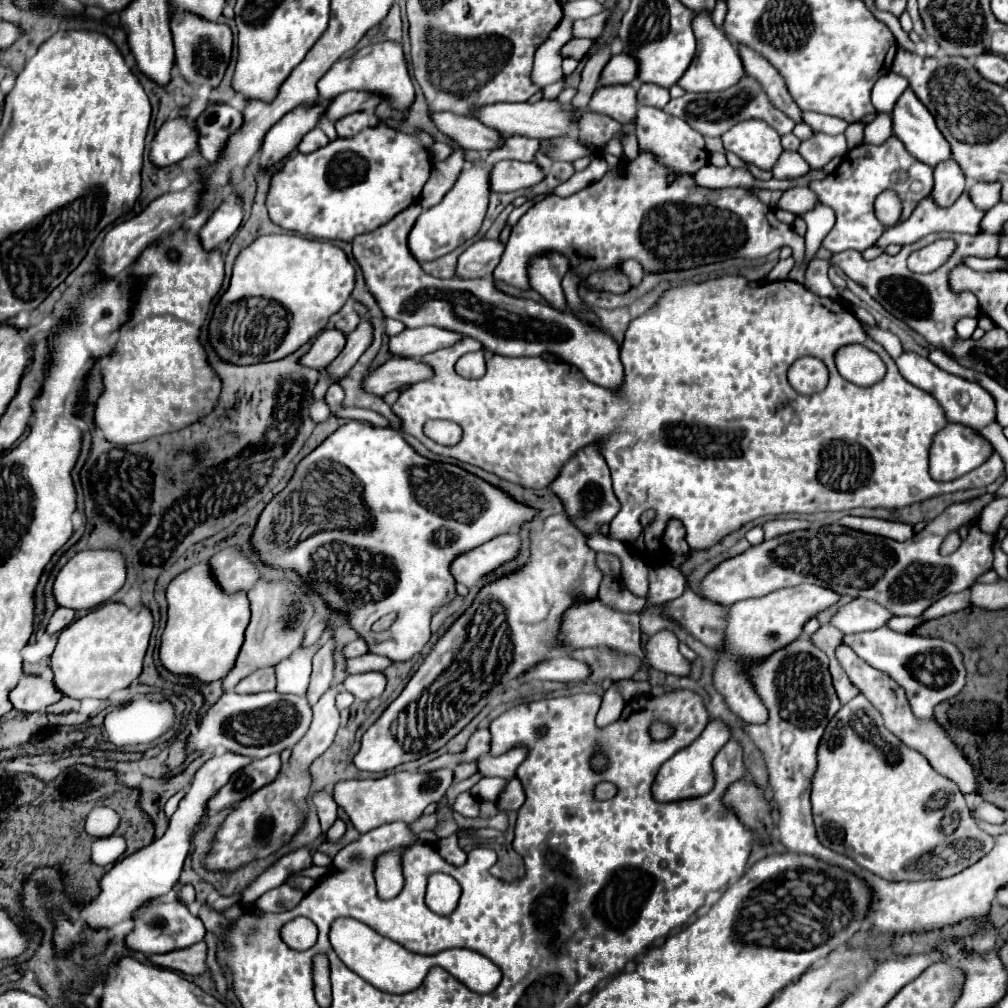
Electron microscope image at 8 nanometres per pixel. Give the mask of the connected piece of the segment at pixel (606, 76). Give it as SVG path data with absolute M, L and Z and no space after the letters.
M616 54L610 58L608 66L604 68L600 82L602 84L628 84L634 82L638 76L638 60L632 54Z

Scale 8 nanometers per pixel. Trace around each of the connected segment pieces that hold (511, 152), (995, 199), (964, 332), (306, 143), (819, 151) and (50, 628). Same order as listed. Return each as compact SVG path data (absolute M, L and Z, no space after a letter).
M513 136L498 150L492 150L486 156L486 166L494 166L500 160L518 160L518 162L534 162L534 154L538 152L540 140L524 136Z
M974 182L970 186L972 202L976 204L976 208L990 210L1000 202L1000 188L1000 182Z
M960 318L956 324L956 332L960 338L970 338L978 326L978 318Z
M314 128L314 130L310 130L308 134L304 134L304 138L302 138L300 144L298 144L298 150L304 152L304 154L308 154L308 152L314 152L316 148L322 148L322 146L328 144L328 142L330 142L328 136L326 136L320 128Z
M814 132L798 148L800 156L810 164L811 169L821 169L834 156L846 154L846 150L848 150L848 146L846 146L844 134L830 136L830 134L824 134L824 132Z
M56 608L56 612L52 614L52 618L48 620L48 626L46 626L46 632L52 634L52 632L60 632L64 630L72 620L74 620L74 610L70 608Z

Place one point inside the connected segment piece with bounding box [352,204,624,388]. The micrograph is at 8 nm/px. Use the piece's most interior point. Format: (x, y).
(506, 325)

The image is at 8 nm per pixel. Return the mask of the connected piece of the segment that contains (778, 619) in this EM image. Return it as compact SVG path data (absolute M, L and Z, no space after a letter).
M800 584L794 588L766 594L764 598L740 600L730 606L726 642L714 672L714 686L724 696L732 712L736 712L748 724L764 724L764 720L768 720L768 710L764 708L764 704L760 704L756 692L752 692L752 684L748 684L748 676L744 676L744 664L748 664L748 660L762 660L764 656L768 656L768 652L774 652L776 648L784 648L784 644L796 640L810 618L834 606L840 598L842 596L832 592L830 588Z

